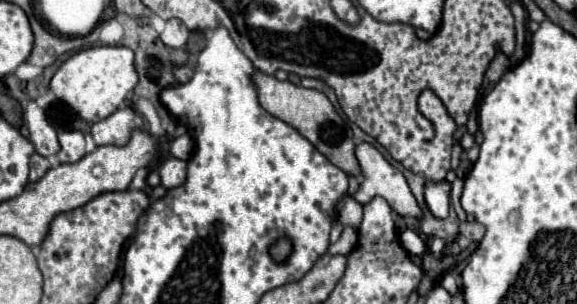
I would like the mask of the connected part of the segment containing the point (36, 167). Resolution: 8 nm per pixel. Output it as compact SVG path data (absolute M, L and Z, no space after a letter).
M33 154L31 156L31 174L29 174L29 182L37 182L41 176L45 176L45 172L49 170L51 166L49 166L49 162L47 162L47 158L43 158L41 154Z

